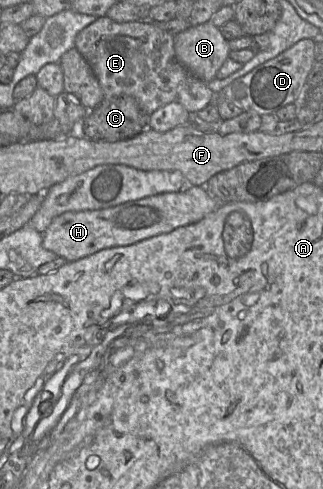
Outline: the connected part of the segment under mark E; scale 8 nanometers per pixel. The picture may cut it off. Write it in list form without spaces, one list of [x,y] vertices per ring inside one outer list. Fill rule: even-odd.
[[[107,16],[98,17],[75,37],[75,48],[91,66],[103,92],[103,98],[133,97],[139,108],[150,115],[158,108],[172,102],[180,103],[193,115],[208,104],[215,103],[215,93],[187,70],[175,57],[174,36],[163,31],[151,20],[117,23]]]

